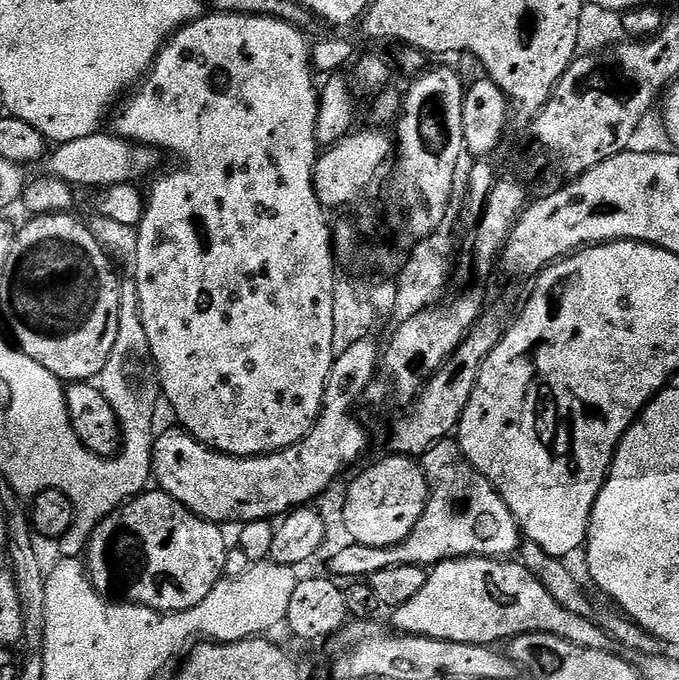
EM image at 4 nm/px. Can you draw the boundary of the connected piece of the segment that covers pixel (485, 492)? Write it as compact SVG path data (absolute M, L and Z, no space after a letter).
M455 439L440 440L430 446L422 458L422 467L430 495L422 518L418 518L414 530L410 530L405 540L394 548L371 548L355 542L345 543L345 548L338 549L328 564L327 571L333 577L367 578L390 566L435 566L444 560L463 556L503 559L519 551L522 533L511 510L496 493L495 486L464 457L464 451Z

